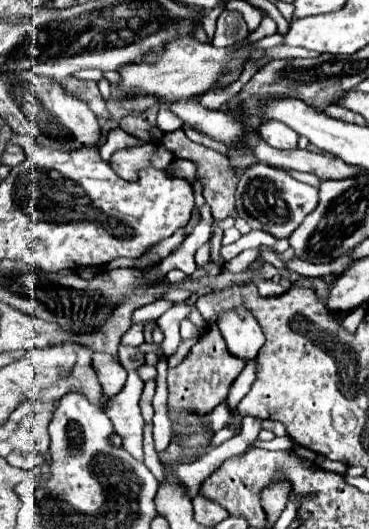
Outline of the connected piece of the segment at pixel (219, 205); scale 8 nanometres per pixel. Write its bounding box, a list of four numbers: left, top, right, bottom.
[161,130,239,222]

